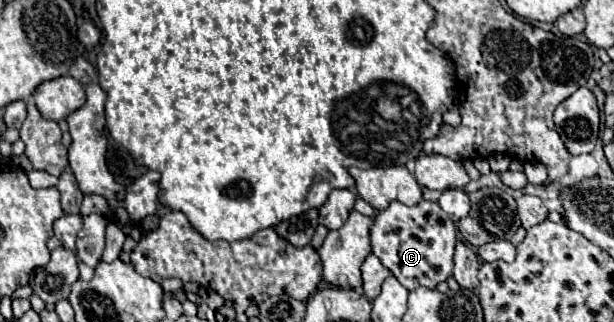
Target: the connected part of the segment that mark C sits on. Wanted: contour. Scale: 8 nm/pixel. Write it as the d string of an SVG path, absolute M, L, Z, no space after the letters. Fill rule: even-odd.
M422 199L420 203L408 207L400 201L392 201L388 209L376 215L370 229L370 239L372 253L408 291L420 285L434 289L440 281L446 281L452 275L456 229L446 213L442 213L438 203Z

